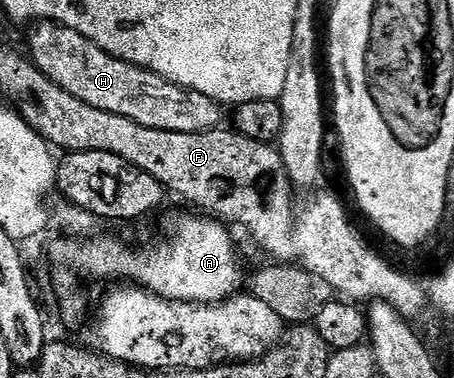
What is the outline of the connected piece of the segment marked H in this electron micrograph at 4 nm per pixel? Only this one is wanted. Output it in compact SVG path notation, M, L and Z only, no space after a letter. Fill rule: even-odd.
M45 20L32 28L35 29L27 40L31 47L31 63L39 67L41 74L57 82L61 90L73 94L73 98L81 98L81 102L89 102L89 106L97 110L109 110L109 114L121 114L121 118L141 122L141 126L149 126L153 130L209 132L222 125L219 123L223 120L225 108L213 98L171 84L148 68L139 68L136 64L110 56L101 45L64 24Z

